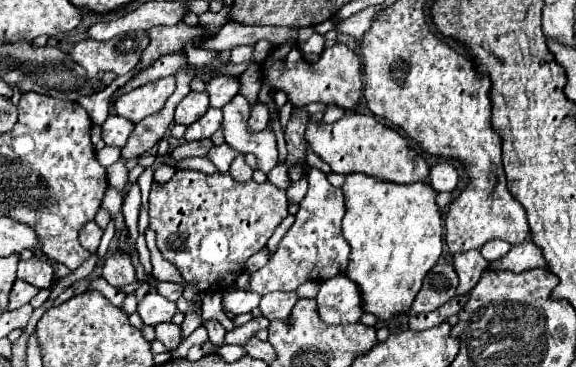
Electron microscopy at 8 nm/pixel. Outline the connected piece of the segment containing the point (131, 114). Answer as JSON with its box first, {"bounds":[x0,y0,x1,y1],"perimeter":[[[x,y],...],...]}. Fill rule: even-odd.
{"bounds":[114,75,176,123],"perimeter":[[[172,75],[146,83],[134,91],[122,95],[114,105],[116,113],[120,117],[126,117],[132,123],[138,123],[144,117],[158,113],[164,107],[166,99],[174,93],[174,89],[176,89],[176,79]]]}

